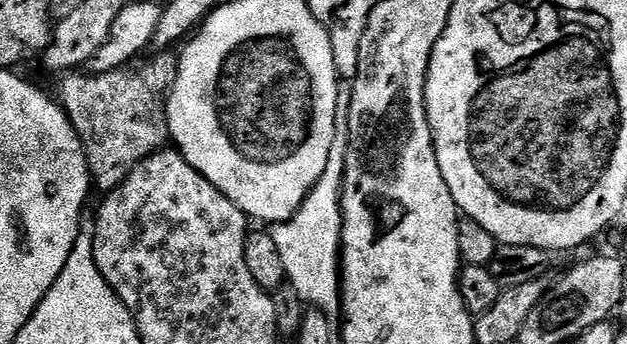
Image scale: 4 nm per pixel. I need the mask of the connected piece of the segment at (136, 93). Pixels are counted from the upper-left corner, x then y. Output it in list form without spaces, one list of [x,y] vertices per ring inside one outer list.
[[[173,51],[156,55],[146,65],[112,69],[109,73],[73,71],[60,78],[59,104],[81,136],[91,181],[96,188],[98,185],[104,191],[117,189],[144,157],[164,150],[170,140],[165,106],[177,78],[179,57]]]

